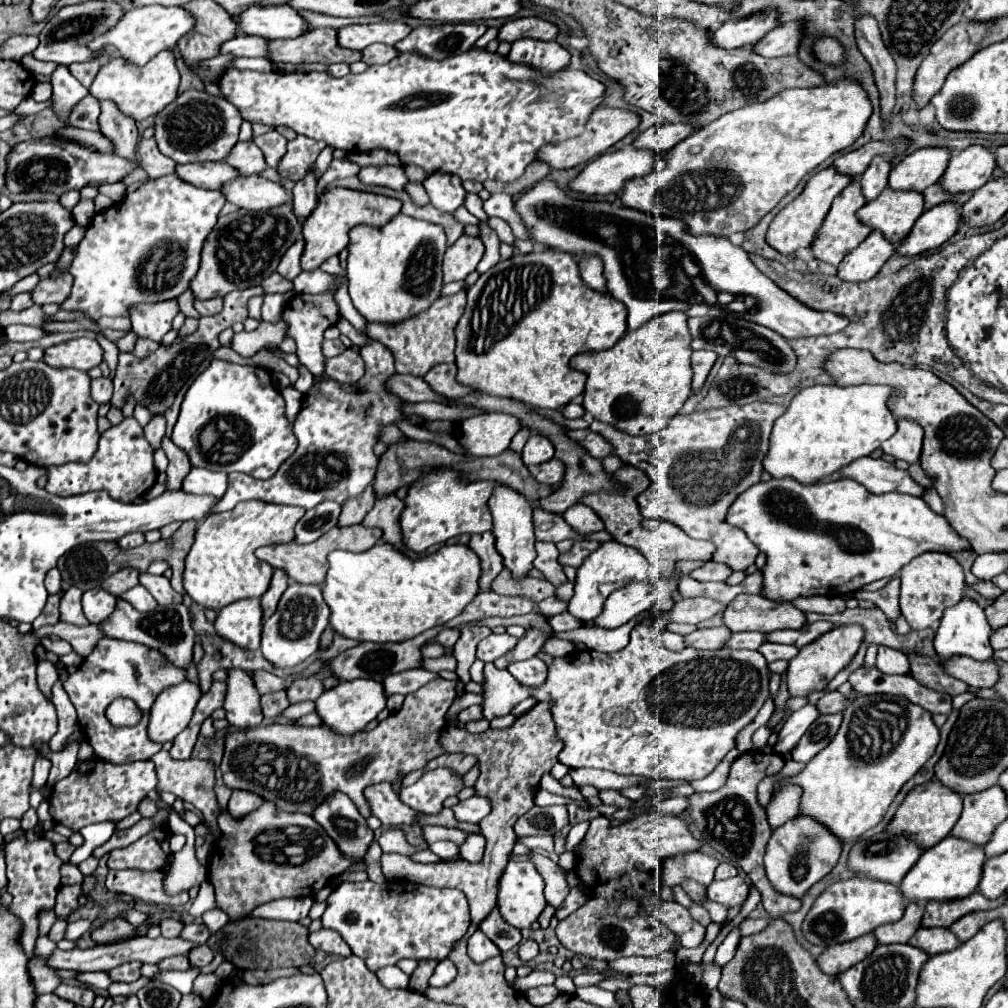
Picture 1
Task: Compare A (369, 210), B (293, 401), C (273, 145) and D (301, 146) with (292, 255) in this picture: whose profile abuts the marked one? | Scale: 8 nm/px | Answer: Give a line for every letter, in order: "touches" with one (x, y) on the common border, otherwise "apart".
A: touches (302, 253)
B: apart
C: apart
D: apart

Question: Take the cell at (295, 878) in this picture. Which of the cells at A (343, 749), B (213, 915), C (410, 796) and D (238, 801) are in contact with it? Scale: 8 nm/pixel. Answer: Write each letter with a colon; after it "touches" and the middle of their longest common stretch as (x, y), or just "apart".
A: touches (287, 811)
B: touches (224, 912)
C: apart
D: touches (246, 815)

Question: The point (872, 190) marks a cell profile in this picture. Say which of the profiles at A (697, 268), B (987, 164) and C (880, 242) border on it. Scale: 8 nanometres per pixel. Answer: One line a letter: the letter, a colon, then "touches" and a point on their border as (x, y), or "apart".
A: apart
B: apart
C: apart

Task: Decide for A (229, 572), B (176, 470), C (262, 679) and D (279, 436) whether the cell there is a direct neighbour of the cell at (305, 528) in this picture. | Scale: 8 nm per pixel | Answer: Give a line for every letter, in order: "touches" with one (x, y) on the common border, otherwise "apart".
A: touches (296, 523)
B: apart
C: apart
D: apart

